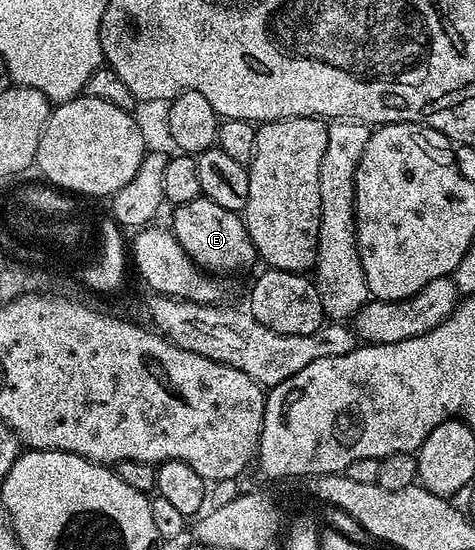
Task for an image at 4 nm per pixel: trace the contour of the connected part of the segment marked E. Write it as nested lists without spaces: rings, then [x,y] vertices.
[[[199,197],[183,206],[173,207],[172,233],[180,248],[199,270],[210,276],[234,274],[256,262],[254,245],[246,231],[246,223],[235,211],[220,208],[212,200]]]

